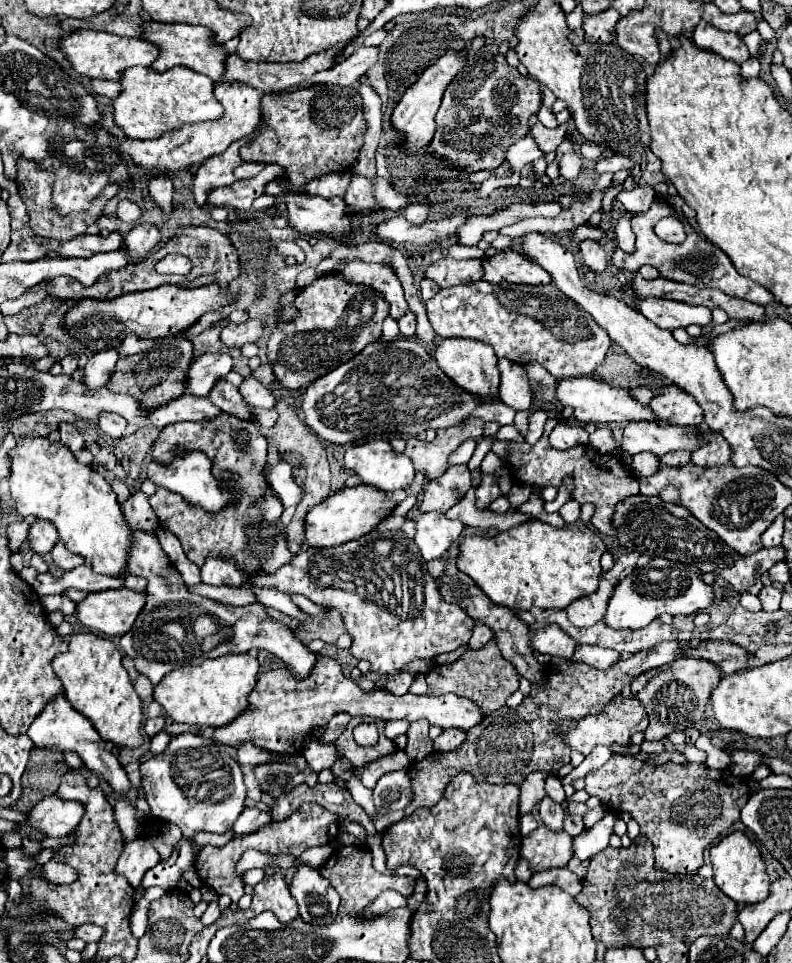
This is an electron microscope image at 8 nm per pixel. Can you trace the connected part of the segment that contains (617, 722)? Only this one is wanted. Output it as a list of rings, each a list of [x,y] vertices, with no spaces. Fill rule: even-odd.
[[[615,698],[609,702],[601,714],[591,714],[583,718],[583,722],[575,722],[575,726],[563,726],[563,738],[567,738],[567,744],[571,750],[577,750],[581,754],[589,754],[595,746],[611,746],[611,744],[621,744],[621,746],[631,746],[631,736],[635,732],[643,732],[647,728],[647,712],[643,710],[643,704],[639,704],[637,698]]]

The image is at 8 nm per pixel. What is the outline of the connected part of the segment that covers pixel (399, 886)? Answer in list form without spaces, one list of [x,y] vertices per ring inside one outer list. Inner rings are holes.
[[[341,846],[323,864],[323,868],[321,868],[323,878],[327,878],[331,882],[331,886],[341,896],[339,916],[359,914],[367,904],[371,904],[385,890],[397,890],[397,892],[401,892],[405,896],[411,896],[413,894],[417,880],[413,880],[413,878],[401,878],[401,876],[385,876],[385,874],[379,874],[371,866],[371,860],[373,858],[371,858],[371,852],[369,850],[361,850],[361,848],[355,848],[355,846]]]

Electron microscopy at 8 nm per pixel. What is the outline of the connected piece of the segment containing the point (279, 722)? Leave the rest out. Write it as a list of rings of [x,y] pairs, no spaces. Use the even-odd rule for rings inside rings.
[[[319,658],[305,678],[297,678],[289,668],[277,668],[263,672],[255,690],[251,692],[251,710],[241,714],[231,726],[223,730],[209,730],[209,736],[221,744],[239,748],[245,742],[251,742],[273,754],[303,754],[305,742],[317,728],[323,728],[335,714],[345,712],[349,716],[371,716],[379,720],[407,720],[415,722],[419,718],[427,718],[429,724],[441,728],[461,728],[471,730],[477,726],[485,712],[471,700],[459,698],[455,694],[447,696],[415,696],[411,692],[403,696],[393,696],[385,690],[375,688],[365,694],[351,678],[343,676],[343,668],[333,658]]]

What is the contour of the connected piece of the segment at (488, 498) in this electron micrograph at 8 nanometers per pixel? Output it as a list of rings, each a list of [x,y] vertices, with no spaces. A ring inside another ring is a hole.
[[[483,474],[483,482],[481,482],[481,486],[475,490],[475,496],[477,496],[477,508],[479,508],[479,510],[485,510],[493,500],[497,500],[497,498],[501,496],[497,478],[491,476],[491,474]]]

